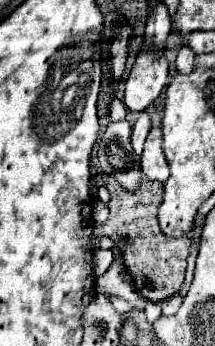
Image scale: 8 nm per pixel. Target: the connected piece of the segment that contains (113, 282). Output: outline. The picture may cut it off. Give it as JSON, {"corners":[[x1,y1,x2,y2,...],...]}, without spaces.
{"corners":[[116,261,110,265,104,275,96,277,96,293,116,295,139,310,144,310,147,303,146,299,130,283,124,283,120,279,120,265]]}

